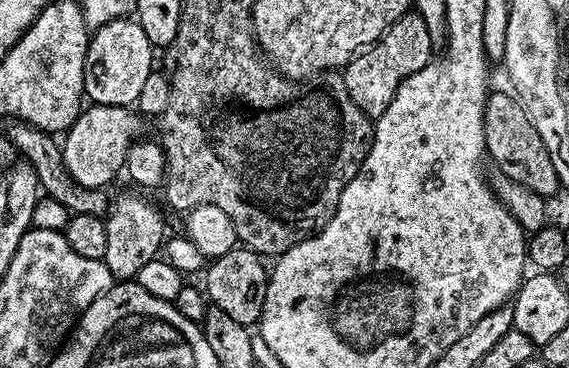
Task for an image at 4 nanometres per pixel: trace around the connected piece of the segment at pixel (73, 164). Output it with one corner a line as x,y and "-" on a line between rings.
85,106
62,139
64,167
69,177
84,187
107,188
112,179
112,166
123,164
124,155
139,136
136,134
140,122
141,116
127,107

